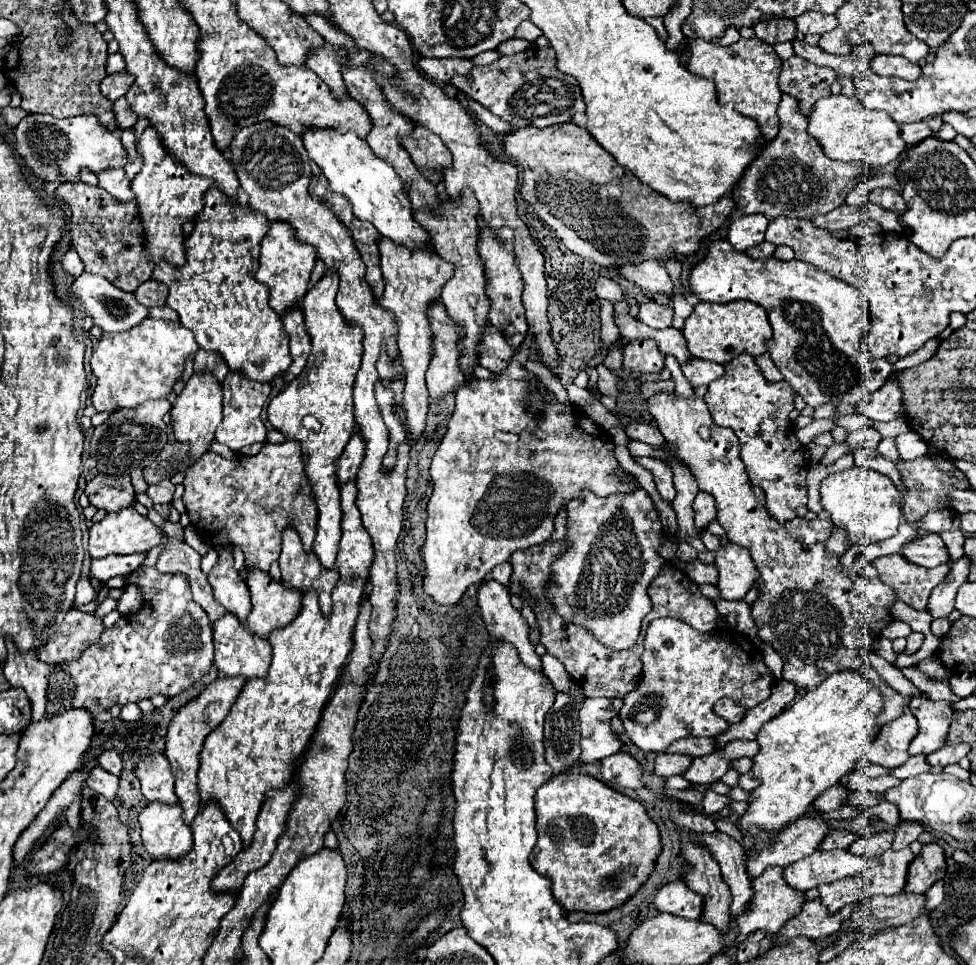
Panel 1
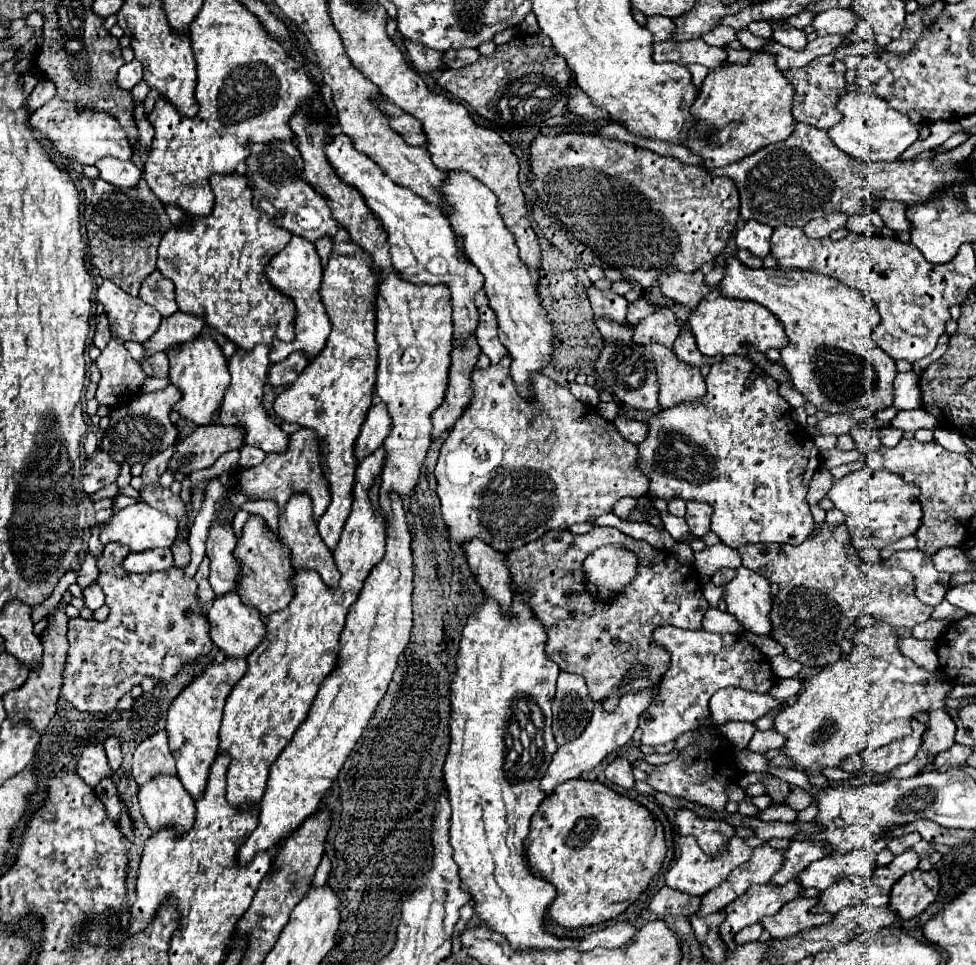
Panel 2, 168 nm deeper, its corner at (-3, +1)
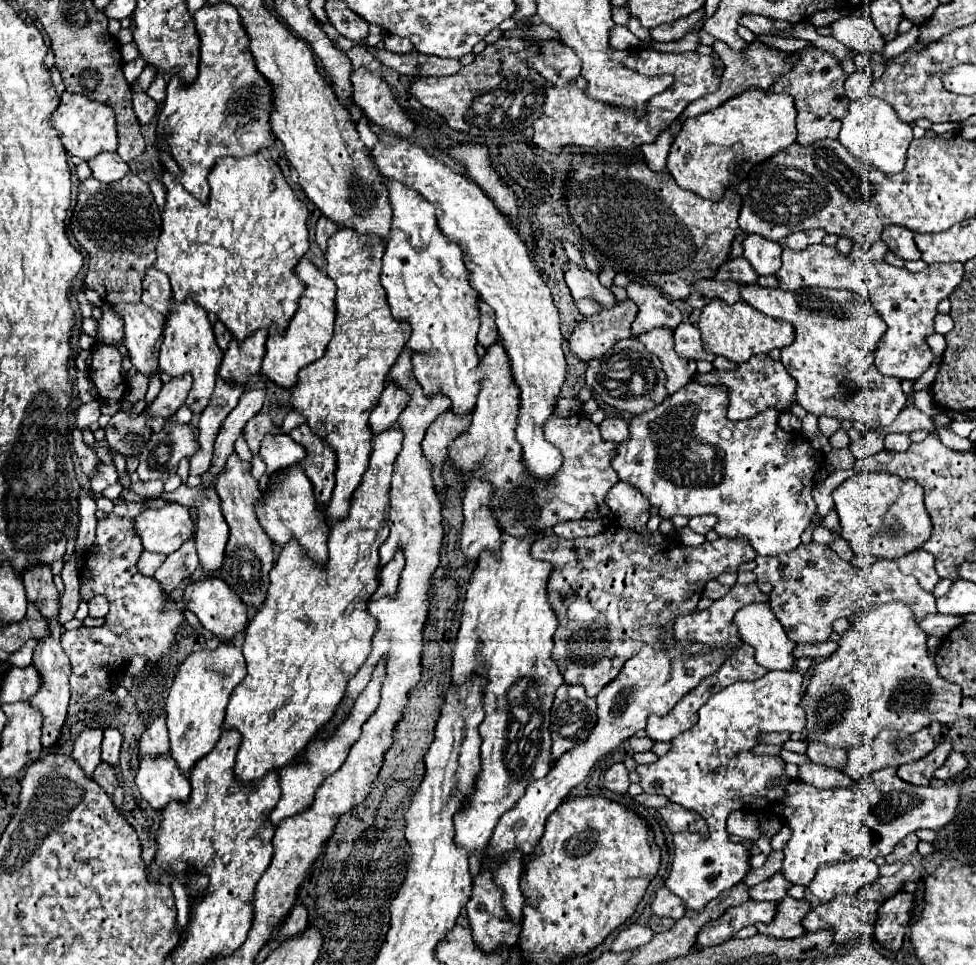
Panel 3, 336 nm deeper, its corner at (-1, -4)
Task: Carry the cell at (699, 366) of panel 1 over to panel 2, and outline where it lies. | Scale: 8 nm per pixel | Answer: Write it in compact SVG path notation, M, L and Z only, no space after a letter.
M685 329L683 333L679 333L677 337L677 343L673 343L673 351L677 353L677 357L689 365L713 365L717 361L721 361L723 357L717 355L717 357L707 357L707 355L701 355L701 351L697 351L697 345L695 345L695 339L693 339L693 333L689 329Z

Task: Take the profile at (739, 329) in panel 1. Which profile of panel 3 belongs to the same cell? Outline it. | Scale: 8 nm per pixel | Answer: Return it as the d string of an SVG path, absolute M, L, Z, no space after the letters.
M717 298L711 300L707 306L703 306L697 326L701 330L703 350L707 354L725 356L727 360L733 360L737 364L747 362L755 354L767 354L773 348L783 348L783 346L791 344L793 334L795 334L791 324L777 322L741 300L735 304L727 304L727 302L717 300Z

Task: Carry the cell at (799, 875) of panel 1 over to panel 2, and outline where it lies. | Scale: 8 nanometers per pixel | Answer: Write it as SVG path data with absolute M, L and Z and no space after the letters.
M855 849L845 855L827 855L811 863L799 875L799 883L803 887L815 887L819 891L825 891L827 887L849 875L873 877L875 869L877 869L875 855L869 849Z

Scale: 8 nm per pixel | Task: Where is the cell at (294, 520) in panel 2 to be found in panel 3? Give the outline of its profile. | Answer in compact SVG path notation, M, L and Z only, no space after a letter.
M293 464L287 468L287 476L279 480L275 486L269 486L269 494L265 496L263 506L257 508L259 522L267 536L277 544L285 546L291 538L299 542L299 546L307 552L307 556L319 566L327 564L327 538L329 538L329 526L325 524L323 512L317 508L317 500L313 496L313 486L299 468L299 464Z

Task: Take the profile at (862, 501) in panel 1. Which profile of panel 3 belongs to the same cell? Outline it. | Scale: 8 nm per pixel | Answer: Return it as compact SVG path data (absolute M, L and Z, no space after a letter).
M867 472L867 474L855 474L853 478L847 478L841 486L833 490L833 502L835 510L839 514L841 522L841 538L849 542L849 546L855 550L857 556L877 556L877 558L899 558L907 552L913 552L915 548L921 548L925 540L931 536L931 520L923 504L923 488L915 484L913 480L901 480L895 474L887 472Z

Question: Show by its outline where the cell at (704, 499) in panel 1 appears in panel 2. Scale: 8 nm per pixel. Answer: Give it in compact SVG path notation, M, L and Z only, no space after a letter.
M689 501L689 503L687 503L687 515L685 515L687 525L689 525L689 531L691 531L695 537L703 537L705 533L709 533L711 515L713 515L713 509L711 509L707 503Z

